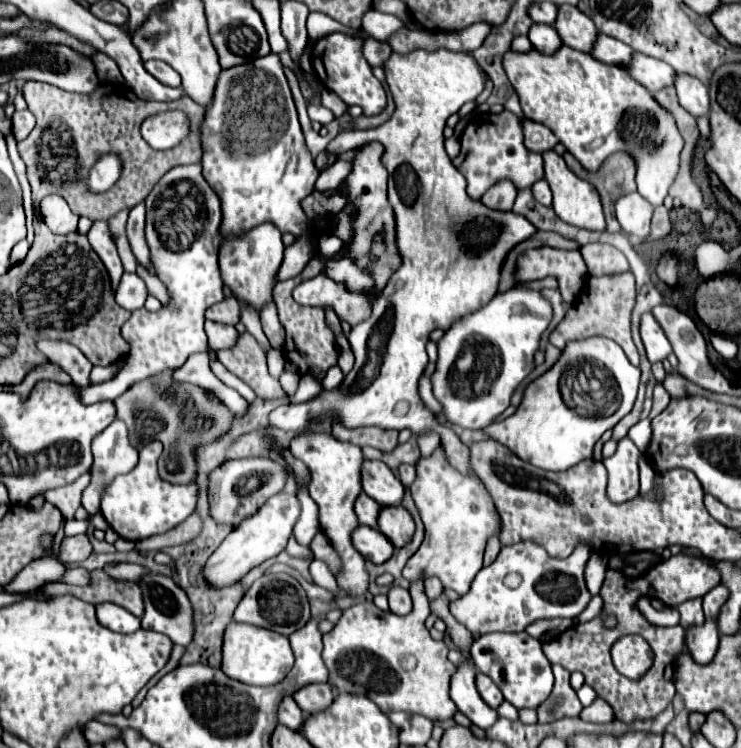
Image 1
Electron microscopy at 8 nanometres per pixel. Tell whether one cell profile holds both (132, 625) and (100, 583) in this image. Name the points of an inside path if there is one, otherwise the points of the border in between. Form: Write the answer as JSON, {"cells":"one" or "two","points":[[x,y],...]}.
{"cells":"two","points":[[95,605],[102,604],[103,602],[112,602],[140,619]]}

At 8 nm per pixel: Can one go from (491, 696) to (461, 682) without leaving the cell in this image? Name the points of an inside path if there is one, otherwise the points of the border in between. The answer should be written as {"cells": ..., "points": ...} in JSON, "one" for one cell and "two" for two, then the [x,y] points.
{"cells":"two","points":[[478,672],[478,674],[475,676],[475,684],[477,690],[479,691],[481,698],[491,708],[496,709]]}

